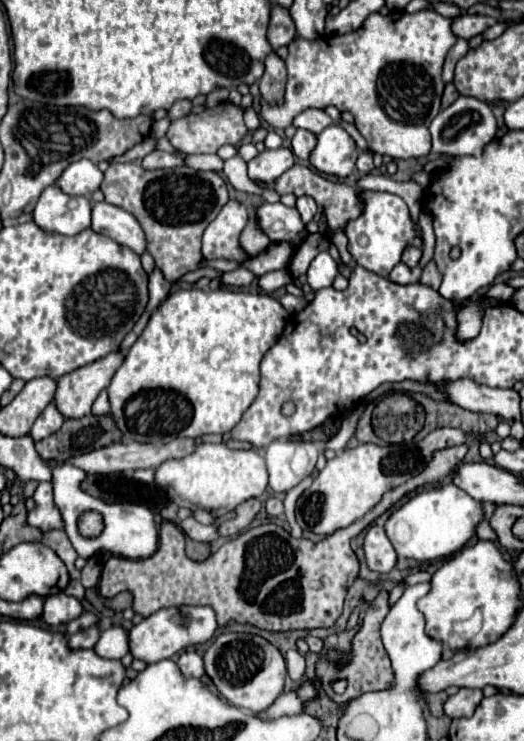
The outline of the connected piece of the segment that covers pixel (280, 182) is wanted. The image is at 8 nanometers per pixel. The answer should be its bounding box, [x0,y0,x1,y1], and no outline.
[257,164,363,266]

